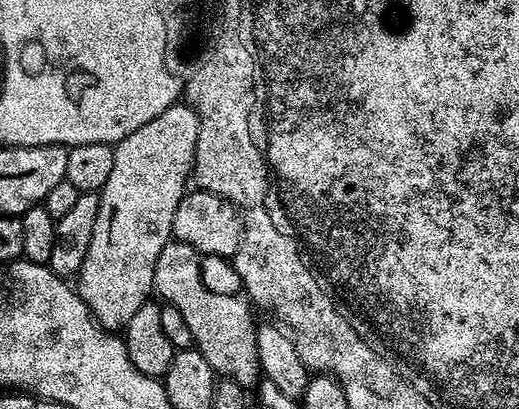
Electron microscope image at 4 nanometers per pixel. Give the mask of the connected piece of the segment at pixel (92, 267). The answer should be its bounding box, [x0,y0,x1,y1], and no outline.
[77,103,199,330]

